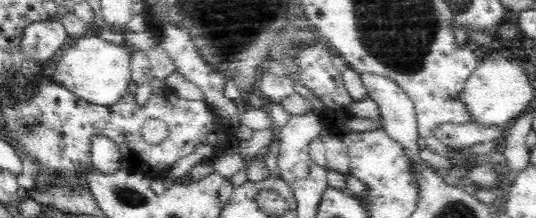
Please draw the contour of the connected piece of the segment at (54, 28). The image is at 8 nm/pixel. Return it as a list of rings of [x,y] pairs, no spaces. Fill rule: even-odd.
[[[57,19],[40,20],[29,24],[21,38],[21,52],[30,60],[45,62],[56,58],[60,46],[67,42],[68,35]]]

